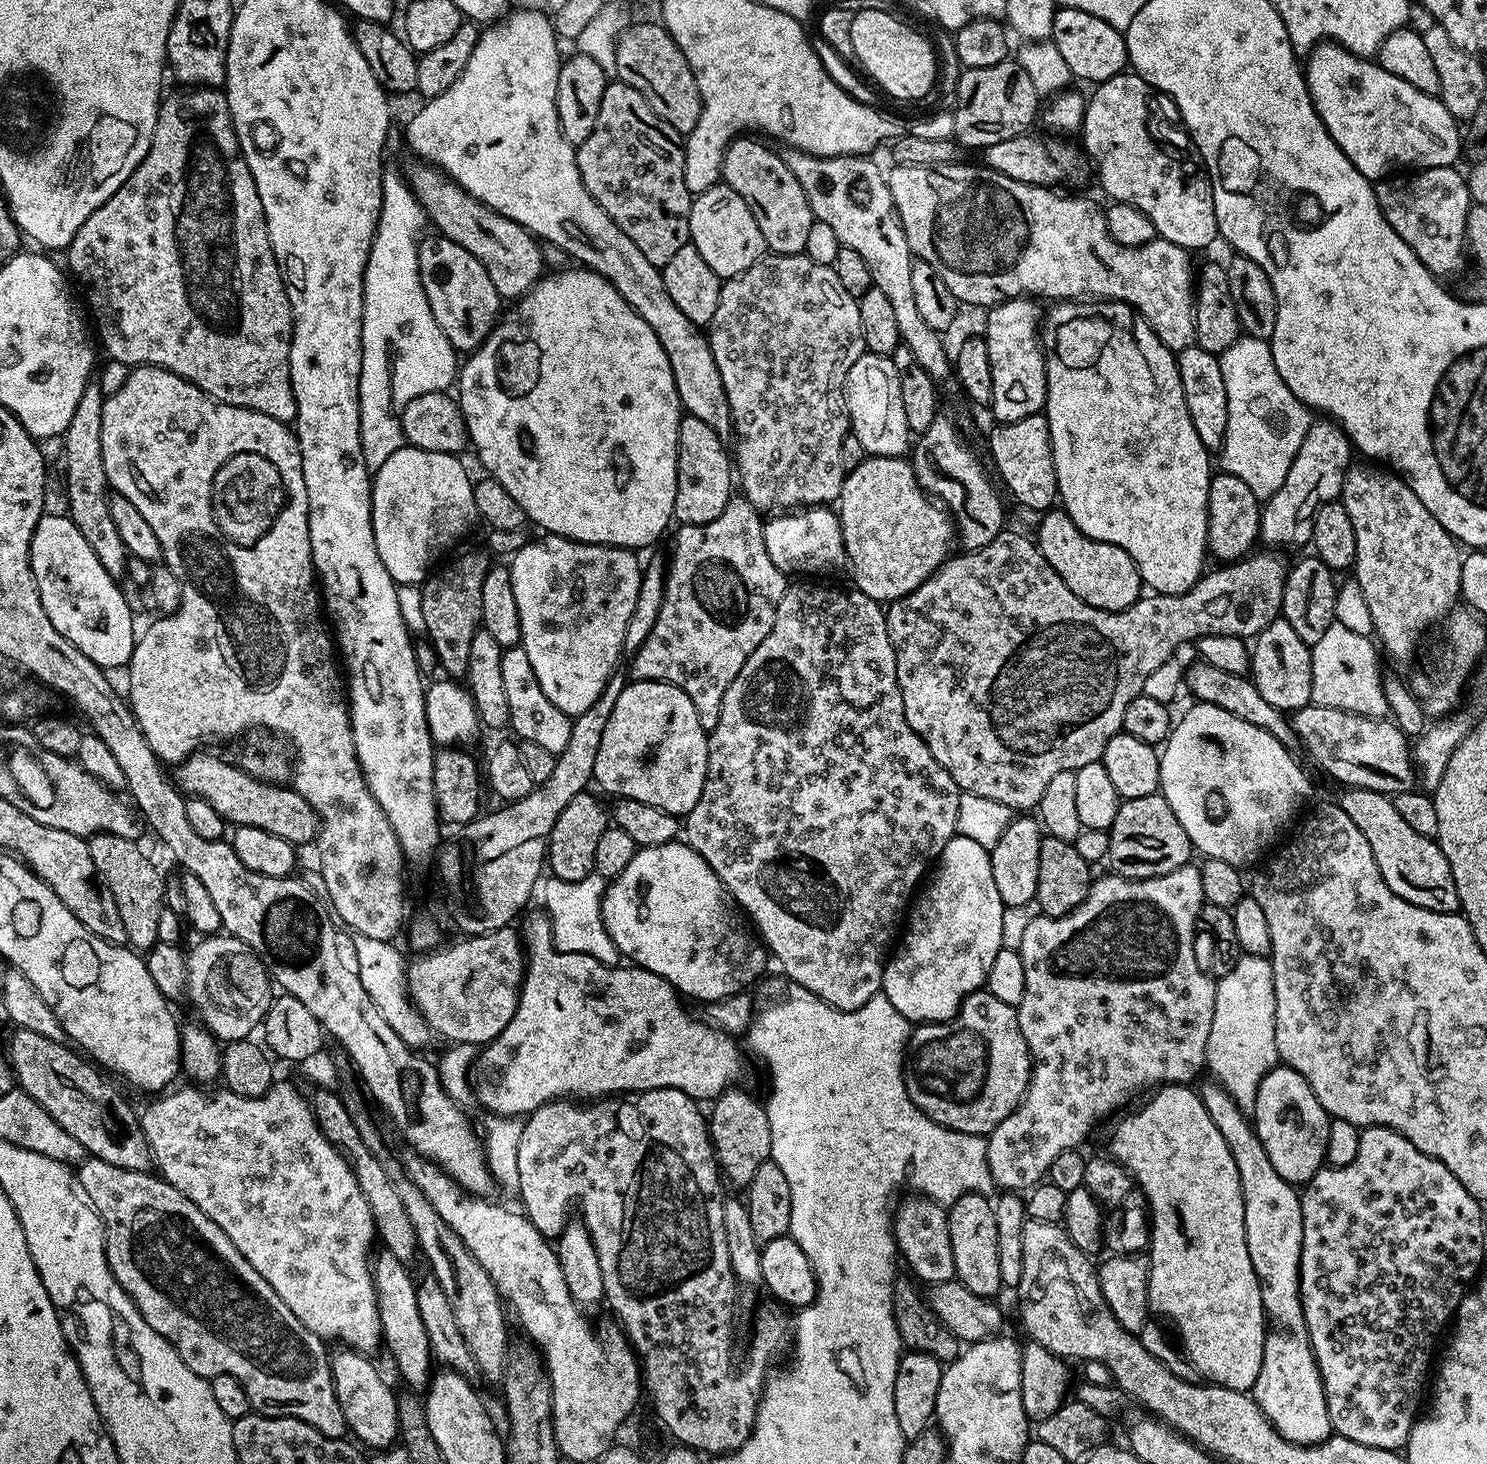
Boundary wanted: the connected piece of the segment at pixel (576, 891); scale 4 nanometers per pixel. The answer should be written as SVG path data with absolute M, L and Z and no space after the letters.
M595 874L582 878L578 882L566 882L555 878L543 881L542 908L552 924L552 941L556 943L558 951L586 954L610 965L615 965L621 959L620 951L614 946L602 918L602 898L605 887L606 881Z

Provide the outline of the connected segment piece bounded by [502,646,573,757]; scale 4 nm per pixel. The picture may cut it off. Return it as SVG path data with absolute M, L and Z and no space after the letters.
M522 646L505 648L502 654L502 683L506 690L506 703L510 706L508 723L511 731L517 732L517 737L526 742L534 742L534 746L542 746L542 750L550 750L552 756L557 756L566 750L566 742L570 742L570 730L573 717L567 716L546 694L542 694L542 686L538 686L538 678L528 664L526 650Z

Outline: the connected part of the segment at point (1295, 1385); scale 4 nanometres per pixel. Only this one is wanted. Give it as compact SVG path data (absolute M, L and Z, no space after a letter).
M1221 1084L1199 1085L1200 1101L1206 1106L1214 1126L1226 1138L1234 1166L1238 1166L1238 1182L1244 1195L1246 1214L1246 1246L1256 1271L1262 1294L1264 1315L1276 1329L1264 1338L1262 1370L1250 1393L1256 1405L1266 1414L1278 1434L1295 1444L1321 1444L1333 1435L1330 1414L1326 1410L1326 1394L1320 1371L1312 1353L1300 1297L1300 1259L1302 1258L1302 1206L1300 1192L1274 1170L1253 1121L1226 1094Z

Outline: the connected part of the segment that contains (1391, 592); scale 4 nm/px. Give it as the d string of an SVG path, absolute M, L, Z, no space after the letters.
M1353 463L1344 476L1344 485L1338 499L1346 506L1346 514L1350 514L1350 522L1354 525L1356 584L1368 607L1368 616L1376 631L1375 639L1385 657L1388 655L1396 664L1408 664L1416 652L1420 635L1431 624L1439 625L1461 599L1462 548L1444 529L1442 522L1438 522L1438 518L1426 510L1424 502L1414 490L1410 490L1403 478L1383 467L1372 467L1376 468Z

